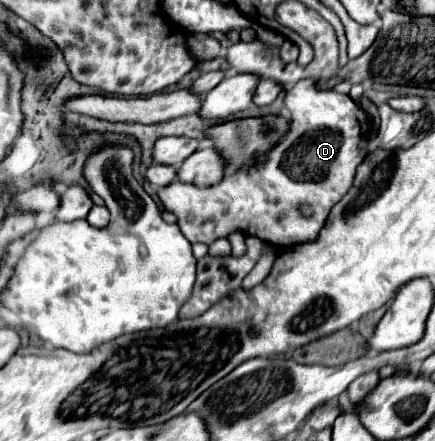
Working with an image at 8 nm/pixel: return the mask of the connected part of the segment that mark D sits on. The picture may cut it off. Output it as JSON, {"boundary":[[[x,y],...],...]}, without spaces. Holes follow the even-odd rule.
{"boundary":[[[313,79],[299,81],[295,87],[291,87],[287,91],[285,105],[293,117],[293,133],[289,133],[289,137],[285,137],[285,141],[281,141],[281,145],[273,149],[273,153],[269,153],[269,161],[265,161],[261,169],[241,169],[241,173],[227,171],[223,181],[211,187],[195,187],[189,183],[173,181],[157,191],[159,201],[167,211],[177,215],[177,223],[183,235],[191,243],[201,241],[211,245],[215,239],[233,233],[233,229],[241,229],[245,235],[253,235],[281,247],[311,241],[323,227],[331,207],[349,191],[357,165],[369,153],[371,121],[369,117],[365,121],[365,111],[349,95],[341,95],[335,91],[319,91]],[[301,207],[309,207],[311,215],[303,215]]]}

